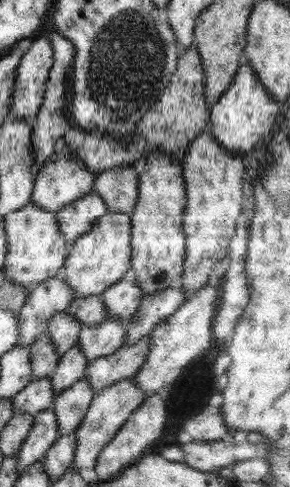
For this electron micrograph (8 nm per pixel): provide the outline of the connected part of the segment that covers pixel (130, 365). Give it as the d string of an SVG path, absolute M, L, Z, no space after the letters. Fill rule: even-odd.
M151 334L143 336L134 344L124 344L112 354L98 357L89 362L85 379L96 393L116 384L119 380L131 378L145 363L151 345Z

